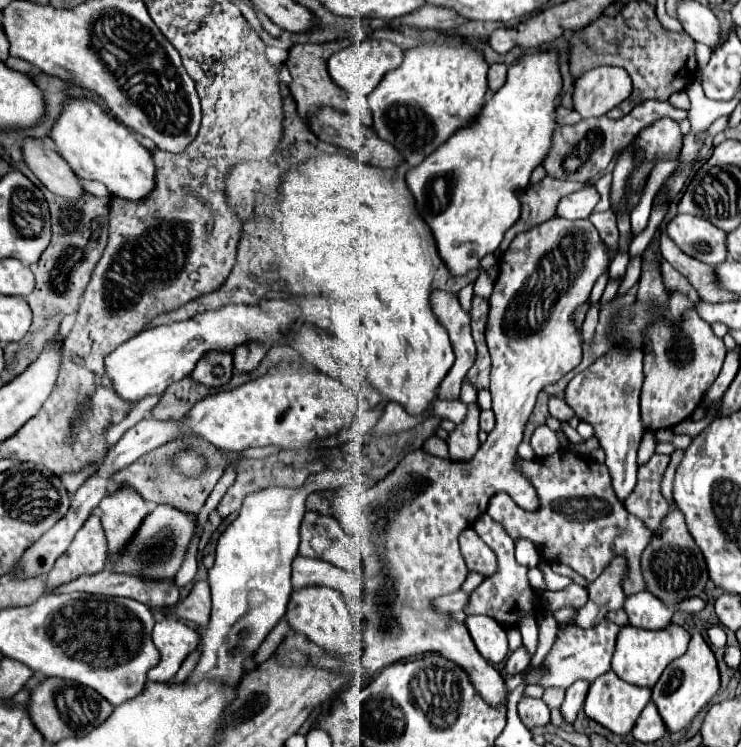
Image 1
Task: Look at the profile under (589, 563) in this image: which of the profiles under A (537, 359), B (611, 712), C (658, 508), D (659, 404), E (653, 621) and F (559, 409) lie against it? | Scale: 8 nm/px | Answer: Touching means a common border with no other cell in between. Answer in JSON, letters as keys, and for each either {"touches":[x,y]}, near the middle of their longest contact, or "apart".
{"A":{"touches":[493,496]},"B":"apart","C":{"touches":[637,517]},"D":"apart","E":{"touches":[636,592]},"F":"apart"}

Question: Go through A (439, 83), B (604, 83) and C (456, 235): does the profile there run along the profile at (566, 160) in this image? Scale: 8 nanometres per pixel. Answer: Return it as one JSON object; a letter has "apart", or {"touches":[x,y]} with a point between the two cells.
{"A":"apart","B":{"touches":[593,116]},"C":{"touches":[550,145]}}

